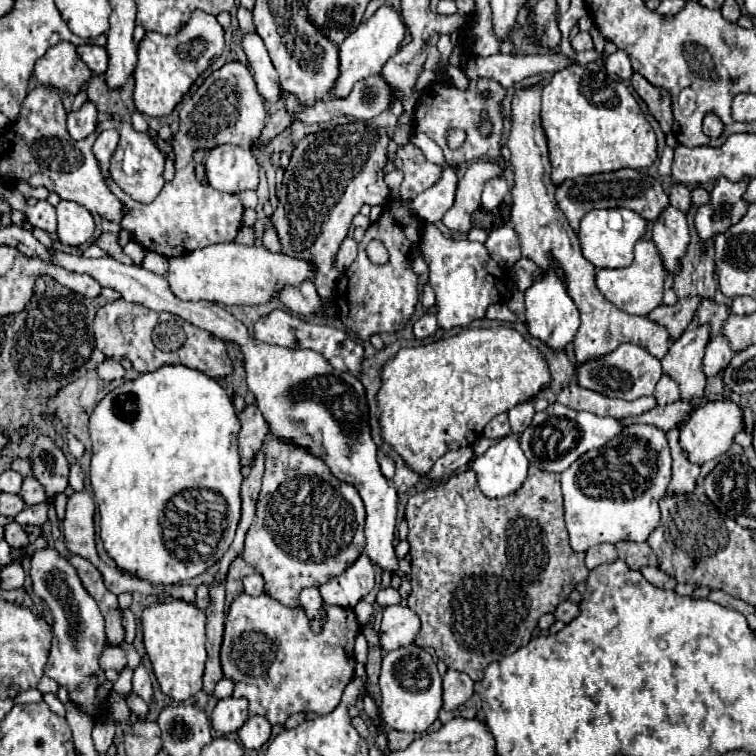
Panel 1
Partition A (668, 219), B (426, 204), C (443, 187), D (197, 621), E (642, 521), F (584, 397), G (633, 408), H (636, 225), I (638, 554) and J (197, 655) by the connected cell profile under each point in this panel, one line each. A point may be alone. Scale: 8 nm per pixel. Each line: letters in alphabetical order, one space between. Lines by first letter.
A
B C
D J
E
F G
H
I

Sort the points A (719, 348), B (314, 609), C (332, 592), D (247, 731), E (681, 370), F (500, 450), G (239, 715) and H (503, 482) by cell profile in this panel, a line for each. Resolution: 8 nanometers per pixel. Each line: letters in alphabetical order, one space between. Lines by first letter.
A
B
C
D
E
F H
G

